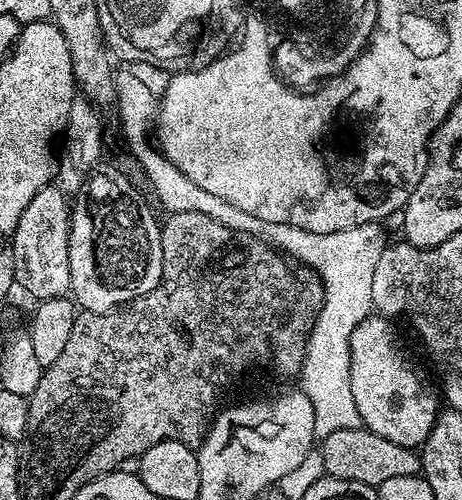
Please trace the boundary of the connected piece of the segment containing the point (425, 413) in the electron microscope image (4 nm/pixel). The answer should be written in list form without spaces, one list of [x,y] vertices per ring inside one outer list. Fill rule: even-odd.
[[[370,316],[357,325],[351,336],[351,392],[359,408],[361,425],[376,436],[412,448],[424,446],[439,413],[438,395],[421,383],[413,366],[397,347],[394,323],[388,318]]]

